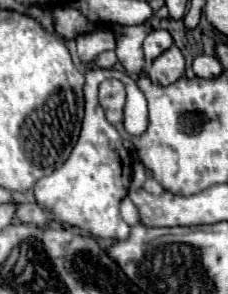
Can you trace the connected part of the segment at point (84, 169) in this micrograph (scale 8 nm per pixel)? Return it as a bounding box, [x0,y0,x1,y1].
[35,67,143,239]

